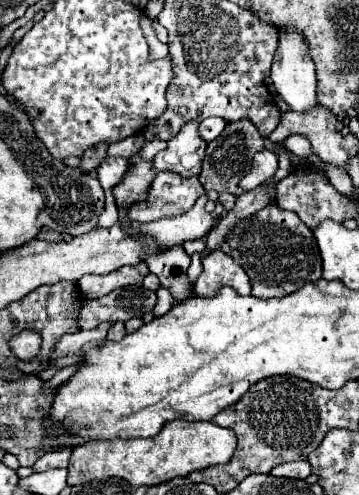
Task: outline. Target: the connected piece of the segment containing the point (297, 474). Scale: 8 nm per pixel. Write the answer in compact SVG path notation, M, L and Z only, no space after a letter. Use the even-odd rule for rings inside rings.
M294 461L294 463L282 463L270 471L274 477L288 477L288 479L306 479L312 473L312 467L308 461Z

